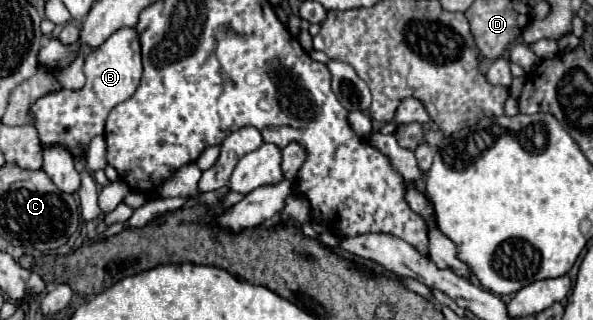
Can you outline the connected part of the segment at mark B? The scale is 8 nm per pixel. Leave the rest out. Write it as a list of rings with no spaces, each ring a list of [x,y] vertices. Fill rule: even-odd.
[[[119,29],[101,47],[93,49],[85,59],[87,83],[81,91],[61,89],[57,93],[45,95],[31,109],[37,117],[37,131],[43,147],[63,145],[71,153],[77,153],[79,143],[89,145],[95,135],[103,135],[109,111],[127,101],[139,87],[143,75],[141,65],[141,43],[137,39],[137,29]]]

